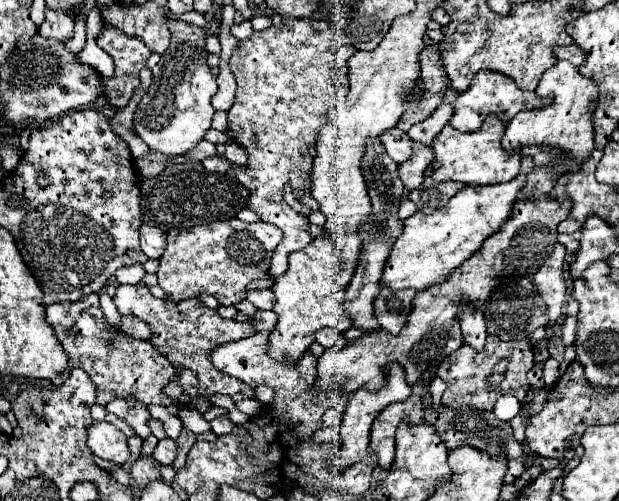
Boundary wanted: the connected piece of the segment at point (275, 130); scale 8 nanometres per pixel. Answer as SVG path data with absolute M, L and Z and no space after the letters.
M282 18L280 26L270 26L266 30L254 32L250 38L240 40L238 48L230 56L230 70L236 78L238 90L236 100L228 112L228 122L234 132L234 140L248 152L246 166L234 166L228 174L240 180L250 190L250 204L248 208L254 210L260 220L278 226L284 232L280 246L276 248L270 264L270 274L276 280L286 272L288 256L296 250L302 250L312 241L308 233L309 223L304 223L304 218L296 214L284 202L284 186L290 184L296 194L300 190L310 190L310 170L316 152L318 132L324 126L326 114L336 102L348 94L348 66L334 62L334 46L332 46L332 30L330 24L324 20L314 18Z

